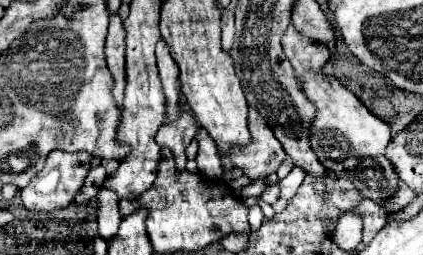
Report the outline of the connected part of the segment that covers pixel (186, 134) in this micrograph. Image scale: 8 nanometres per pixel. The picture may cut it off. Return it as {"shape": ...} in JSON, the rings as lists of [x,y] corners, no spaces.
{"shape":[[[181,111],[181,119],[171,123],[171,125],[165,125],[157,131],[157,143],[161,147],[169,147],[173,157],[175,157],[175,167],[179,171],[185,169],[185,163],[187,163],[187,157],[185,157],[185,147],[193,141],[195,133],[197,133],[197,123],[193,119],[191,113],[187,111]]]}

